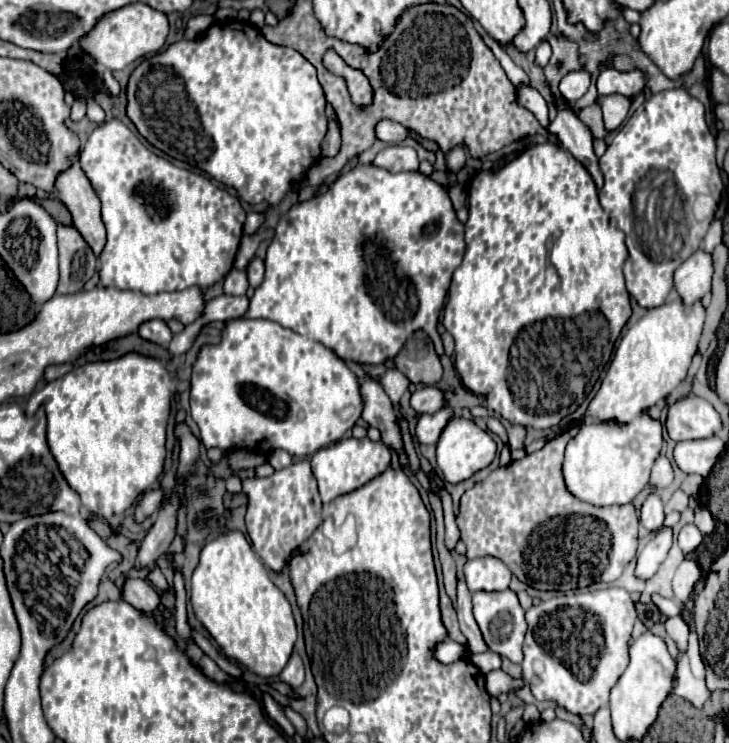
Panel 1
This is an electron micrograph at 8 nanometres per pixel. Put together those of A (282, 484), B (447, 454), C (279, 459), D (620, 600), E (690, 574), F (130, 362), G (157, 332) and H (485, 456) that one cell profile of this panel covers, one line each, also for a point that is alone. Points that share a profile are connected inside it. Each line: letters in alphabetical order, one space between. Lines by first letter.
A
B H
C
D
E
F
G

